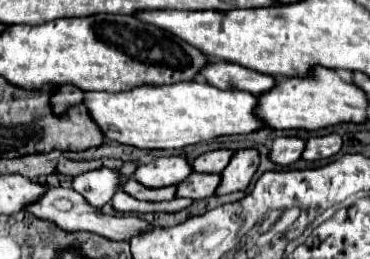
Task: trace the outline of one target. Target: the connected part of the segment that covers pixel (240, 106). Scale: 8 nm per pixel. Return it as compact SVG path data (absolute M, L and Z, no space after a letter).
M204 81L136 87L124 93L86 93L84 105L106 133L106 139L138 149L182 149L214 137L248 135L266 127L256 115L256 95L246 91L222 91Z

